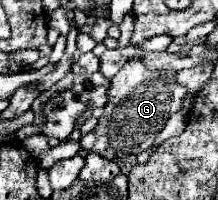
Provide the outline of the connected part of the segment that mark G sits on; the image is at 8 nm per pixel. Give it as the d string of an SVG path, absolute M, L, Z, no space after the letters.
M139 57L129 59L129 63L125 63L125 67L111 79L105 113L95 131L81 137L81 149L95 151L117 163L135 161L133 157L151 147L167 119L183 107L183 97L185 89L175 81L175 71L145 69Z

